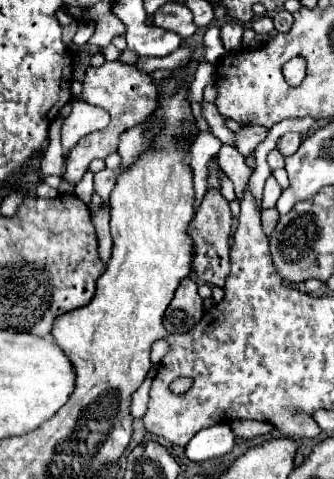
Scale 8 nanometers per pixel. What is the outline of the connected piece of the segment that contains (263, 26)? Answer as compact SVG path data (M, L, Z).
M262 16L262 18L256 18L252 22L252 30L258 32L258 34L270 34L274 30L274 24L272 24L272 18L270 16Z

